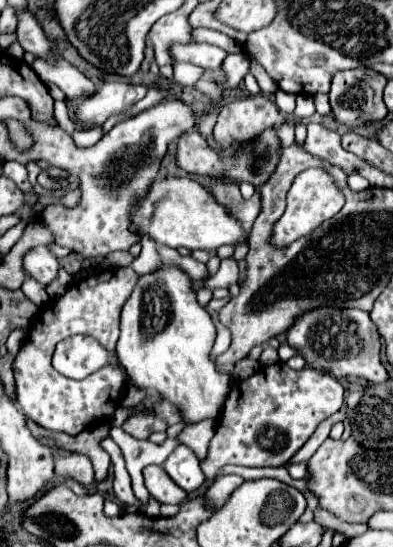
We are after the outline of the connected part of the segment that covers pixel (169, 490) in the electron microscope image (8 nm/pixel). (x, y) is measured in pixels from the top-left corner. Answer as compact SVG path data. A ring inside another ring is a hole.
M148 465L144 471L144 487L158 503L182 503L186 499L186 491L182 491L160 465Z

